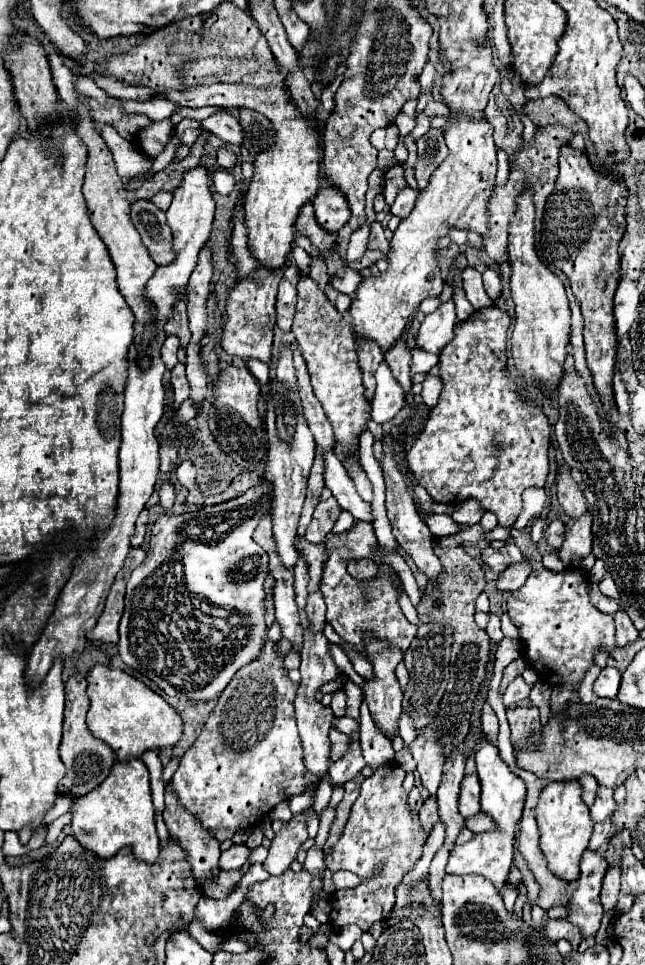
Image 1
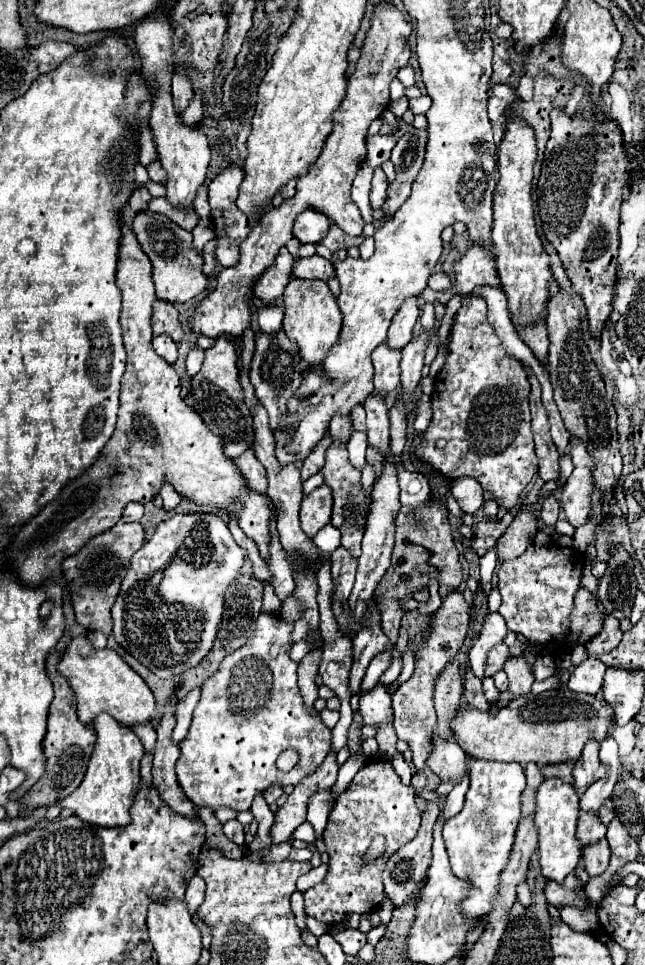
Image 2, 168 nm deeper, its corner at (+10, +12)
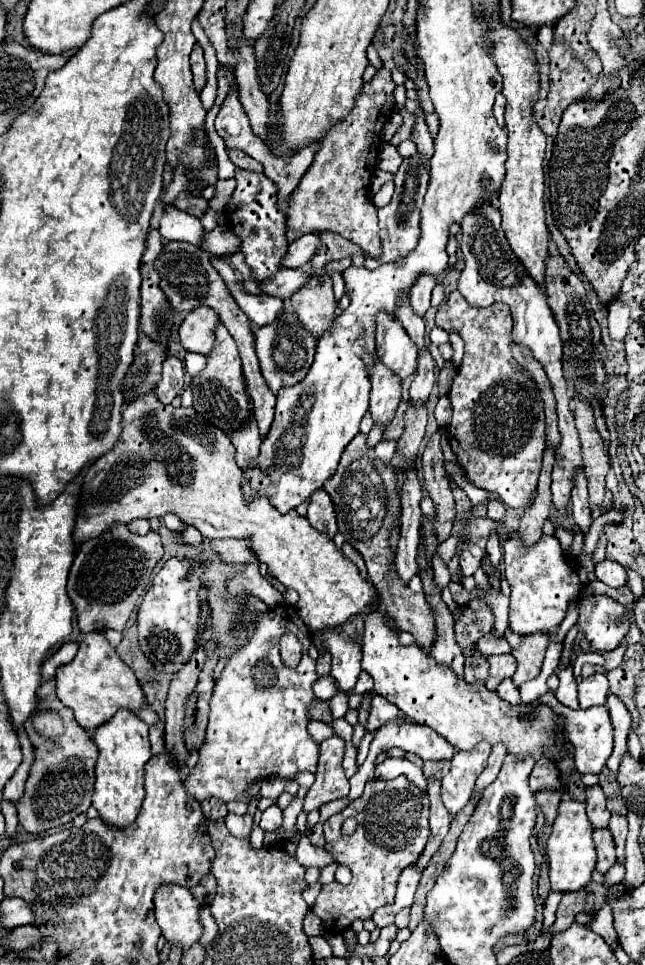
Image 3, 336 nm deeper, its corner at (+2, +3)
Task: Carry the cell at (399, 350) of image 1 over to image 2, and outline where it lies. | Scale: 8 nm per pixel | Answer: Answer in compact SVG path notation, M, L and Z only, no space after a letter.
M418 296L408 298L400 306L400 310L396 312L392 326L388 330L388 338L386 338L386 344L390 348L404 348L404 344L408 344L408 340L412 338L412 330L414 330L414 324L418 320L418 314L420 314Z

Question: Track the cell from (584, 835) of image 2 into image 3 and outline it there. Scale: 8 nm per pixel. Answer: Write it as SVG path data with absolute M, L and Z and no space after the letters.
M590 787L588 789L588 799L586 799L586 813L594 829L606 829L610 821L610 811L606 809L606 797L600 787Z

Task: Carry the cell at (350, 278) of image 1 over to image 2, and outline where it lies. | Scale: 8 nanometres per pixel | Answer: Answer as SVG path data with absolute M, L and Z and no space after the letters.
M312 256L312 258L296 258L296 264L292 266L292 278L320 278L328 280L334 274L334 266L330 260Z

